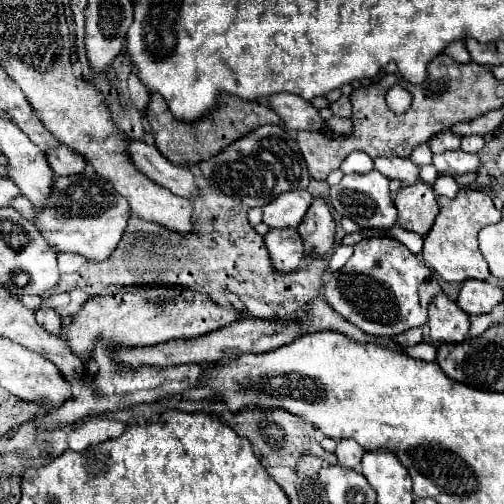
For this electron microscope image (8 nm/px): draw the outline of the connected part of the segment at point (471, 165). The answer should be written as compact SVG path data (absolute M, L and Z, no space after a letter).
M461 149L457 151L445 151L439 155L433 155L433 165L437 171L447 171L453 169L457 175L465 175L471 171L477 171L479 167L479 157L465 153Z

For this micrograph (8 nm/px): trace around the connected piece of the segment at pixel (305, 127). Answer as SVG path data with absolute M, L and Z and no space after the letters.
M271 95L269 97L271 109L285 121L289 131L323 131L327 123L321 119L319 109L315 109L309 101L297 95Z

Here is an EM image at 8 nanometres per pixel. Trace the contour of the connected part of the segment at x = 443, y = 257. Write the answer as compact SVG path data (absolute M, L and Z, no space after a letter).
M461 189L455 199L437 199L441 213L437 215L431 231L425 235L423 245L423 257L433 267L439 277L445 281L461 283L465 279L481 279L485 281L489 277L489 267L477 247L477 233L491 223L497 223L501 219L501 211L495 209L489 195L485 195L479 189Z

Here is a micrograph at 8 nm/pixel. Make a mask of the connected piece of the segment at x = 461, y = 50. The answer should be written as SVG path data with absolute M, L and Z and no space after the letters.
M453 41L453 43L445 49L445 53L449 53L457 63L469 63L469 61L471 61L471 57L469 57L467 47L465 47L463 41Z

